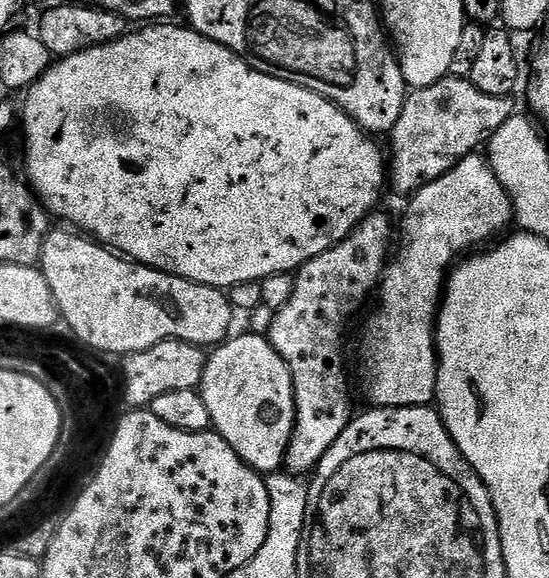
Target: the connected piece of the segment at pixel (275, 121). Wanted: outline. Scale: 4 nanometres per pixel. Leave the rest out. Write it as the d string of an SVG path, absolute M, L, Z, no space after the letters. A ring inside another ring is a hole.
M154 22L149 26L139 27L142 28L139 32L133 32L133 30L127 31L119 40L113 40L95 48L80 50L71 56L63 56L55 59L51 63L49 70L31 88L25 89L24 96L26 96L26 101L23 102L22 108L20 104L20 128L26 131L25 179L28 181L34 195L38 197L42 207L46 209L47 213L55 221L63 220L66 223L63 225L93 238L99 245L105 246L115 253L129 258L131 261L144 264L153 271L167 272L168 275L179 280L191 280L199 286L229 290L229 288L236 286L240 282L252 282L253 280L261 282L264 278L268 278L272 274L280 274L281 272L297 273L298 269L303 268L312 258L316 258L320 254L327 252L330 248L335 248L340 242L344 242L344 238L348 238L348 234L352 234L355 226L365 216L371 215L377 209L374 207L377 206L378 199L382 196L382 187L385 189L388 184L388 160L384 155L383 145L381 148L374 141L377 139L373 135L363 132L353 118L348 114L344 114L344 110L340 110L328 98L324 98L304 86L296 86L292 82L284 82L280 78L272 78L268 74L258 72L250 67L245 60L240 59L235 52L228 50L224 46L220 46L216 42L212 42L208 38L204 38L199 32L194 31L193 28L189 26L177 28L176 25L170 23L174 22ZM105 120L110 123L107 128L102 125Z

